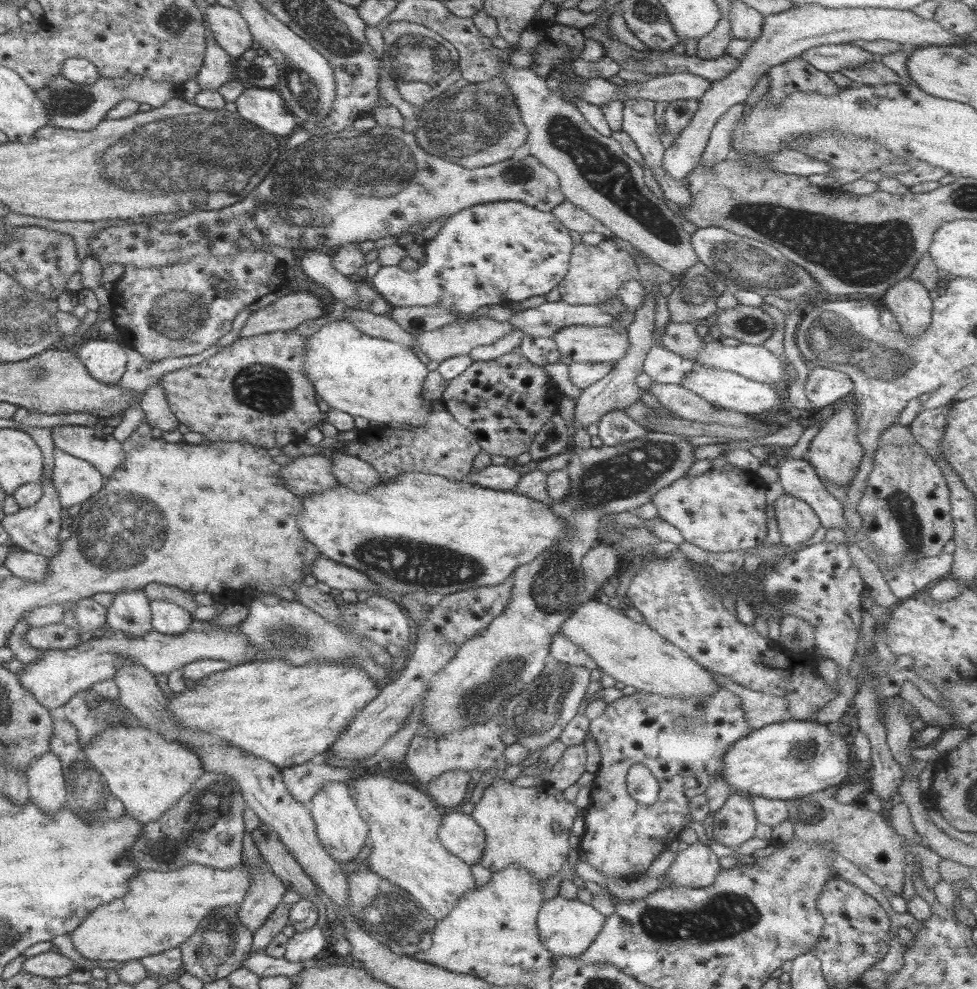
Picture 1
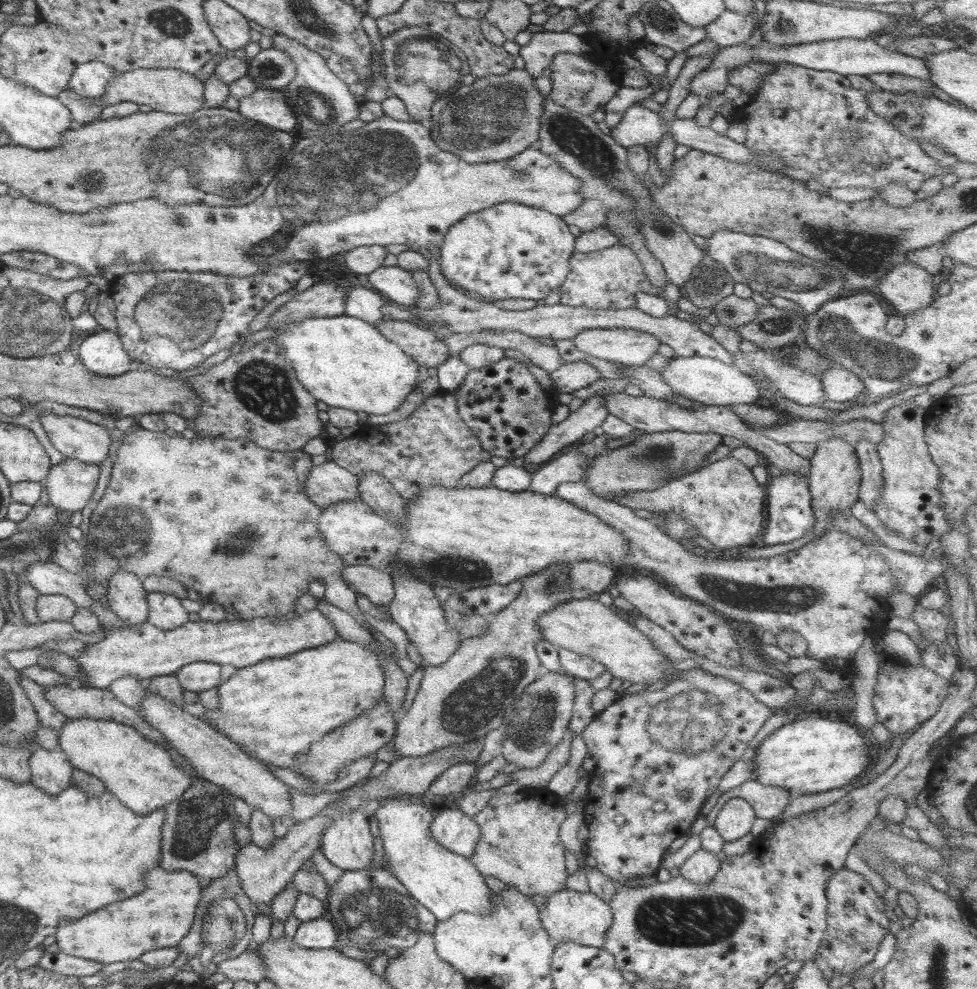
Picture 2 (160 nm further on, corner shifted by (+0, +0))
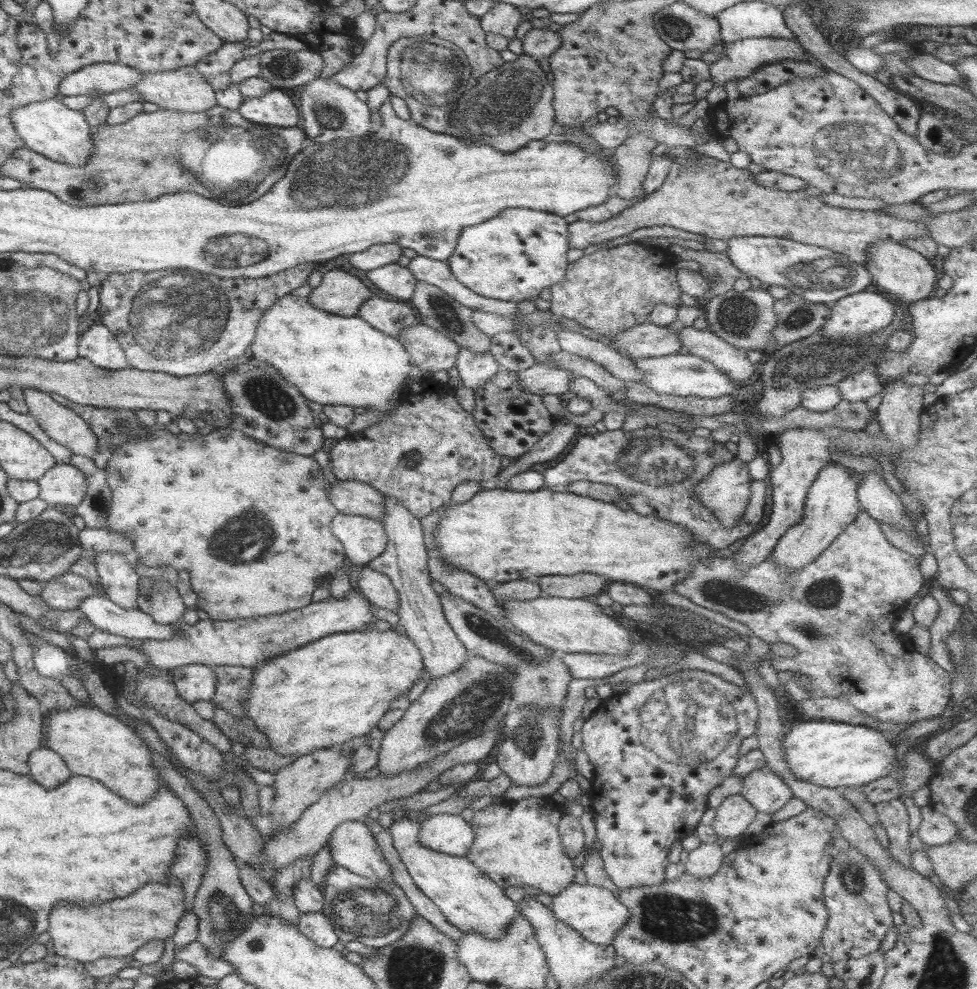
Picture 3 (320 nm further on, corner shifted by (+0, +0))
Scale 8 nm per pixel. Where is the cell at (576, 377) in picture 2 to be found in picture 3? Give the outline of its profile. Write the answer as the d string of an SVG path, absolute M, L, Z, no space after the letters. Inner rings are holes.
M534 363L530 368L517 372L520 388L540 396L562 394L569 390L574 373L562 368Z

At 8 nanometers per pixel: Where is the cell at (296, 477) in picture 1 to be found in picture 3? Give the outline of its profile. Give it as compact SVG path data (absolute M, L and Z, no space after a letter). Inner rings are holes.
M338 479L336 484L330 484L326 495L339 513L366 516L380 522L382 522L382 516L385 515L384 502L382 502L384 495L364 482Z

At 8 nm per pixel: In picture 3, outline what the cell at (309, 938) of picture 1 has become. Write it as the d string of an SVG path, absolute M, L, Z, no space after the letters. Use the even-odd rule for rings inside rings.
M322 912L301 913L297 929L320 947L334 947L339 941L331 920Z

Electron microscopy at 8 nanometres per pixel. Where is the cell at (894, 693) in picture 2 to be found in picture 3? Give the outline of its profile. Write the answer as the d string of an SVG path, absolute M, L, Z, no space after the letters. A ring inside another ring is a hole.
M861 510L857 515L856 519L842 532L828 548L822 551L820 556L814 559L814 562L807 564L804 568L800 570L781 570L777 564L773 561L773 558L768 558L762 561L760 564L756 564L752 568L747 568L747 570L741 570L739 566L733 561L733 557L712 557L705 558L697 564L693 564L693 569L689 572L689 576L685 576L683 580L677 580L671 589L674 593L687 598L694 604L704 607L708 610L722 613L724 616L731 618L732 620L738 620L748 626L754 635L761 638L764 642L774 643L786 642L786 644L791 644L794 648L798 649L798 668L790 668L794 672L801 672L806 676L811 678L813 682L812 688L804 690L808 697L836 697L841 698L855 706L858 710L865 712L867 715L874 719L880 719L884 722L891 722L894 724L898 723L915 723L924 719L937 720L943 717L948 711L948 706L951 700L951 679L950 673L944 670L940 665L937 665L932 659L928 658L926 655L921 655L918 651L906 652L900 644L901 637L892 632L895 632L895 622L896 618L900 617L900 614L906 609L906 604L916 595L922 594L928 583L922 578L921 569L919 567L919 560L896 548L892 543L888 543L880 526L878 526L878 521L871 518L871 516L864 510Z

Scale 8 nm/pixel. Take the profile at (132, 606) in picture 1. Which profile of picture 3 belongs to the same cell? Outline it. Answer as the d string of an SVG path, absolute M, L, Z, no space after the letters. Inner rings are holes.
M97 552L93 559L105 596L123 609L137 609L139 580L122 553Z

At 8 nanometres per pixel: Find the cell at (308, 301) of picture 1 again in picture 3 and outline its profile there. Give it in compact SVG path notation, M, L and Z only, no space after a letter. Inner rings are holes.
M330 270L323 274L321 284L314 287L312 294L309 294L307 298L311 305L324 312L338 316L357 316L359 308L372 295L374 294L356 276L340 270Z

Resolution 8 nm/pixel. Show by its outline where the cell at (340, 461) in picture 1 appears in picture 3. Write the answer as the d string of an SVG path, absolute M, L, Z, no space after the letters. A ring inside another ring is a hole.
M384 496L385 515L382 524L387 537L384 552L365 566L388 576L398 594L398 613L408 638L414 642L422 655L425 670L431 678L440 678L456 672L467 661L467 650L446 620L442 600L432 589L427 562L429 559L424 544L424 531L420 520L398 499Z

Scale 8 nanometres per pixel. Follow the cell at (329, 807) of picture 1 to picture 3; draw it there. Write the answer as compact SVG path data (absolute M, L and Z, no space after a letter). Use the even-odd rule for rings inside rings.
M348 820L339 824L329 845L336 865L377 882L393 880L391 866L364 822Z

